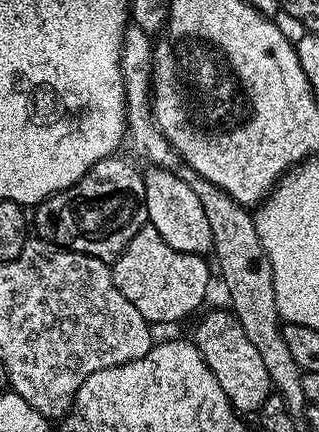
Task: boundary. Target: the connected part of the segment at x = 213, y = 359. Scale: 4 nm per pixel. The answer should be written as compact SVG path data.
M226 307L223 308L215 308L212 312L204 311L198 317L200 320L195 328L193 343L203 356L203 361L209 366L209 370L213 370L217 382L221 382L221 390L225 390L235 411L240 414L255 414L265 402L265 398L273 395L269 370L265 370L261 354L257 354L253 342L249 342L249 337L245 335L245 329L241 327L235 313Z

